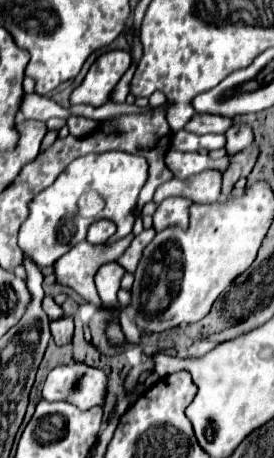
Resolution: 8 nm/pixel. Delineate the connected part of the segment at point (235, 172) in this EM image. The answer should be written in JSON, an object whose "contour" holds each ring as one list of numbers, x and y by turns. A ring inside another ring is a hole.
{"contour":[[249,146,247,150,241,150,241,154,233,156,231,166,223,172,223,196,229,196,233,192,233,186,239,178,247,178,251,174,257,154,257,146]]}

